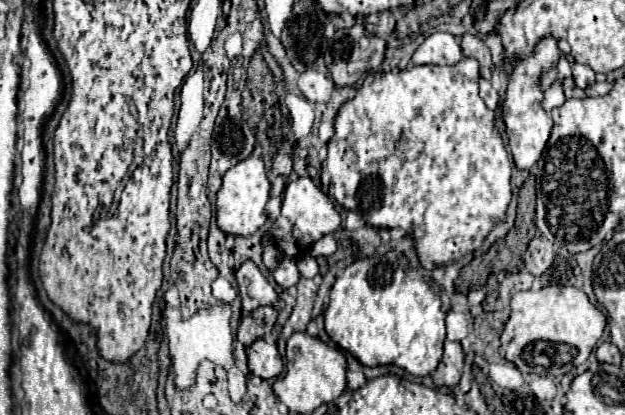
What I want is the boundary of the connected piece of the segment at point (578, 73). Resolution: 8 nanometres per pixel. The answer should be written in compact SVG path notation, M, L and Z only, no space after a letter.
M573 63L573 79L575 79L575 85L585 89L587 85L593 85L595 83L595 73L591 67L587 65L581 65L581 63Z

